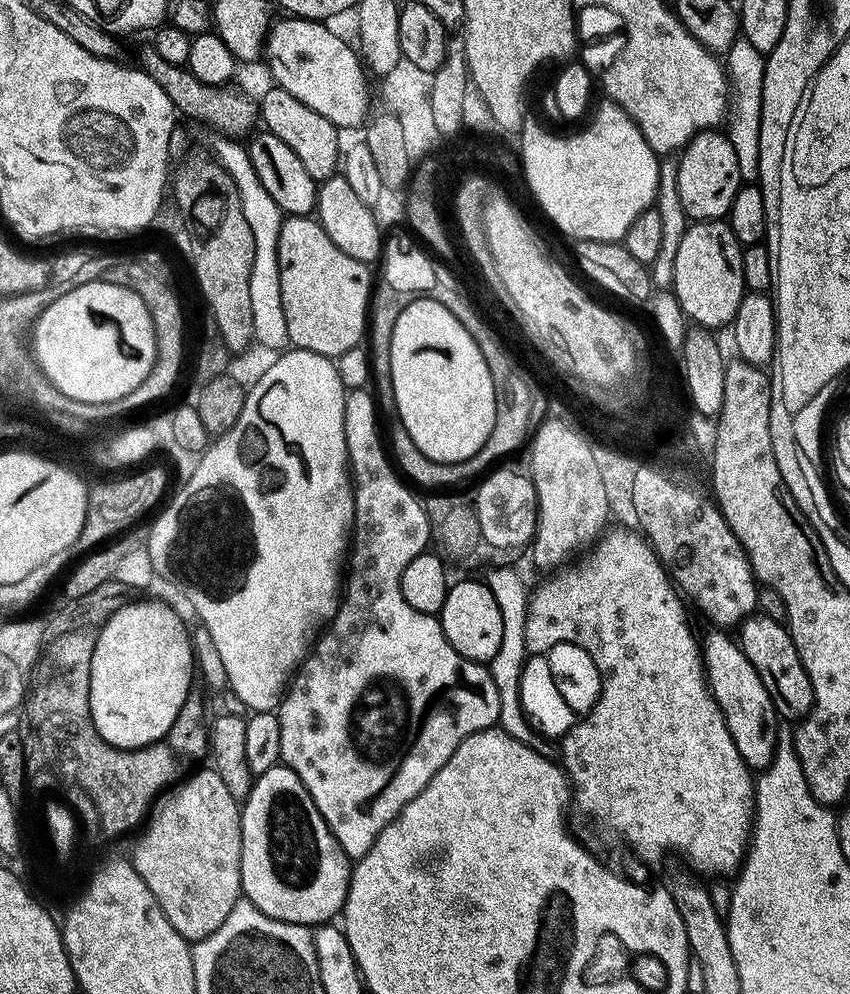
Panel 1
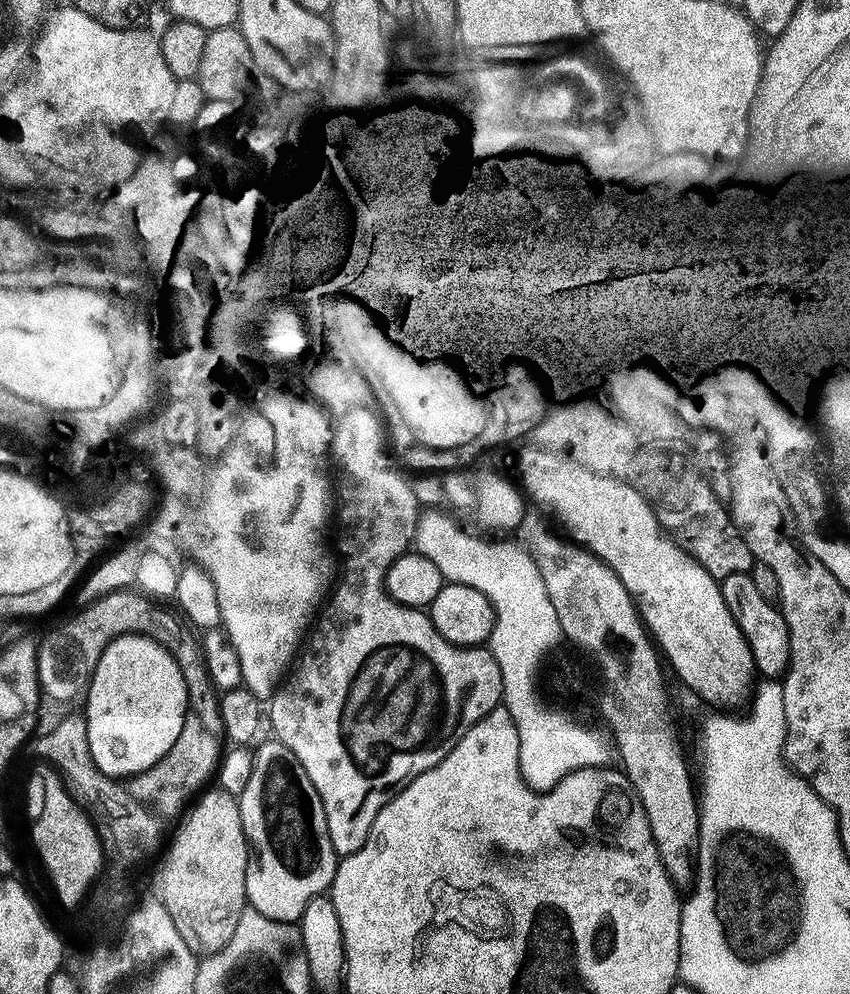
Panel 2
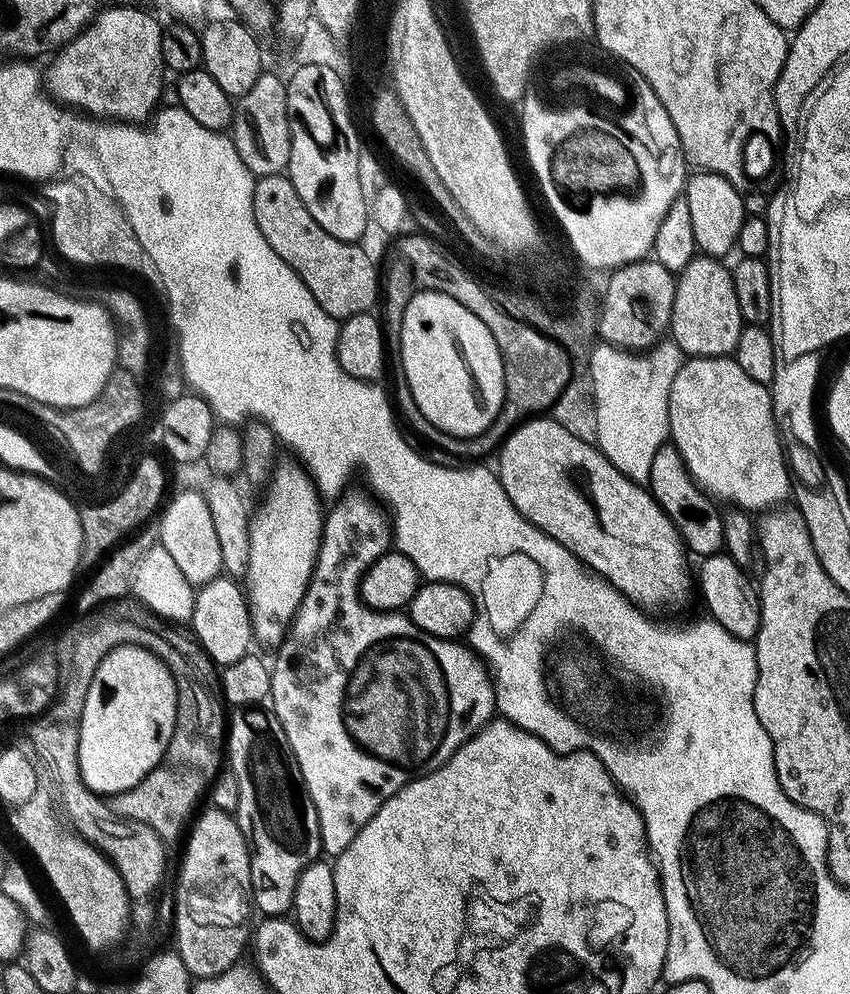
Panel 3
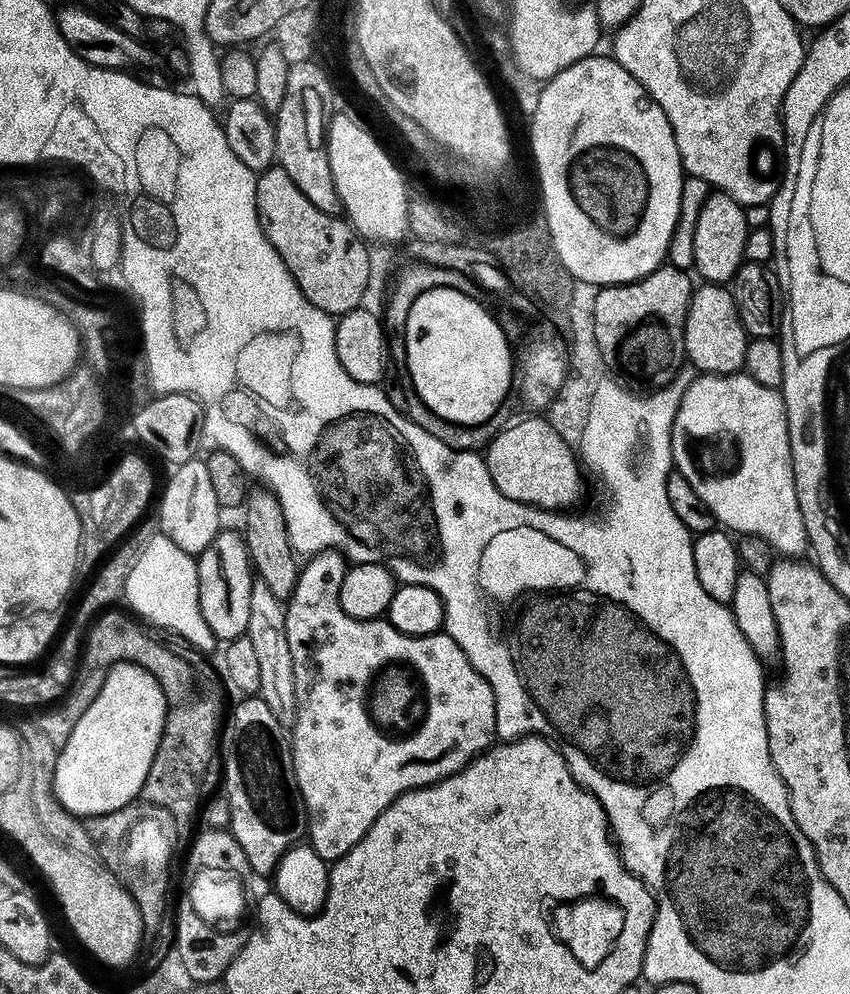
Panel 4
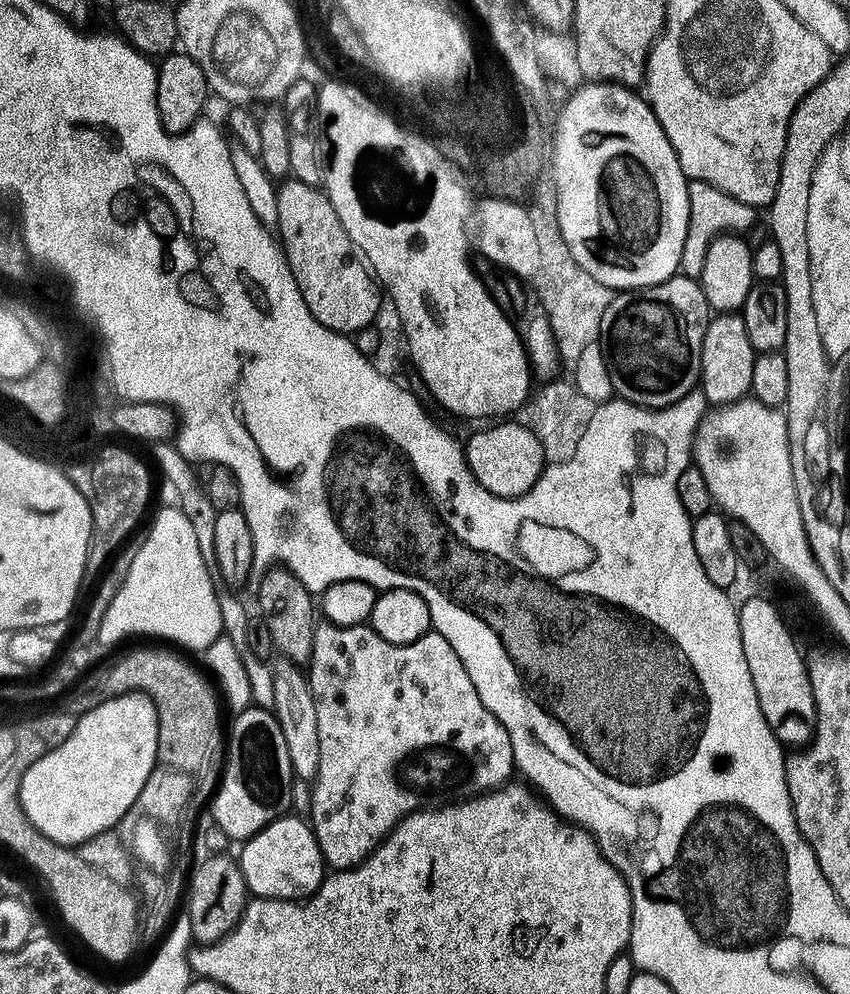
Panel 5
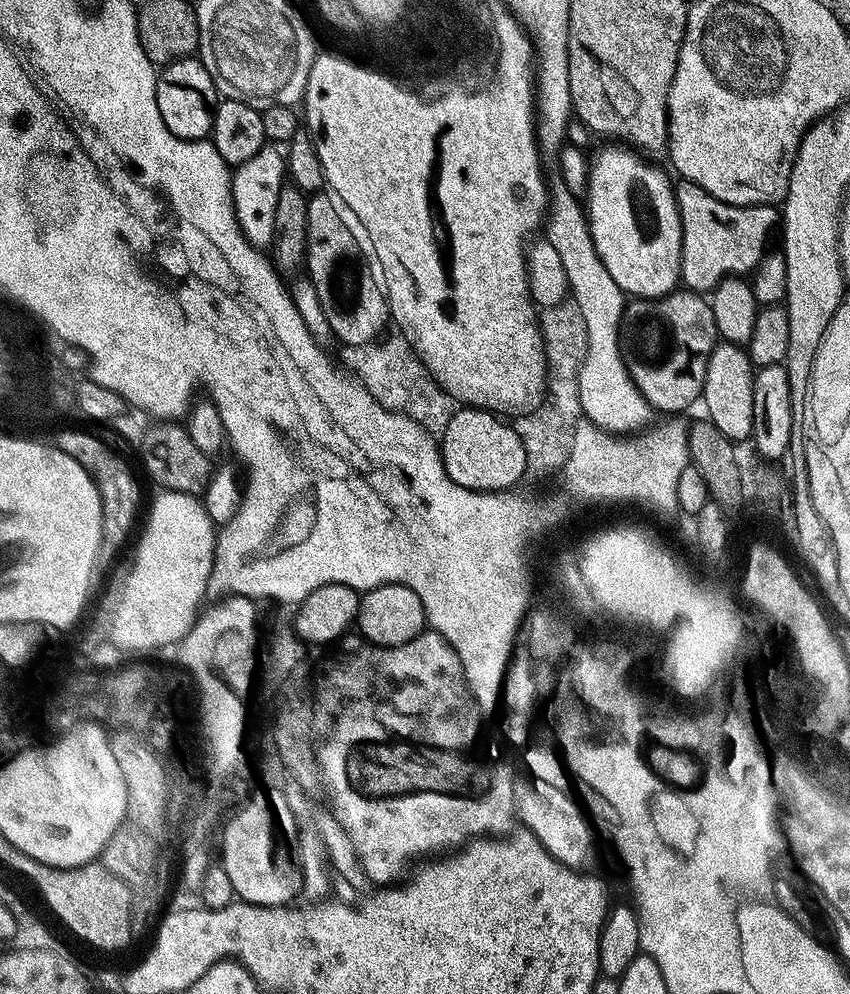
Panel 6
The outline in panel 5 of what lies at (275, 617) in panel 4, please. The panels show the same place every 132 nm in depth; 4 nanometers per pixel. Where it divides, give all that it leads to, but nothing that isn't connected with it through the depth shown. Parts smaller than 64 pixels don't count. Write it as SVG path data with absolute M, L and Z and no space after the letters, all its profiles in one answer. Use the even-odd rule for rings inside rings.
M279 657L276 660L276 662L273 661L271 667L274 690L272 713L282 729L282 736L286 741L286 748L290 753L293 775L297 779L302 778L310 782L316 777L318 760L321 758L318 741L317 707L314 706L307 677L299 668L299 665L293 664L287 657Z

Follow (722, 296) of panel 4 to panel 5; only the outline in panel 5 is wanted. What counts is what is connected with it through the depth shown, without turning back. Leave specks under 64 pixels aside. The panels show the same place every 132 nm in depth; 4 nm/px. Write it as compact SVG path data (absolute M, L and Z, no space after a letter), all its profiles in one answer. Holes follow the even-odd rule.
M736 312L716 314L709 319L708 329L702 342L702 362L698 386L704 391L709 405L719 406L743 400L752 391L754 362L758 353L746 338L744 320Z

